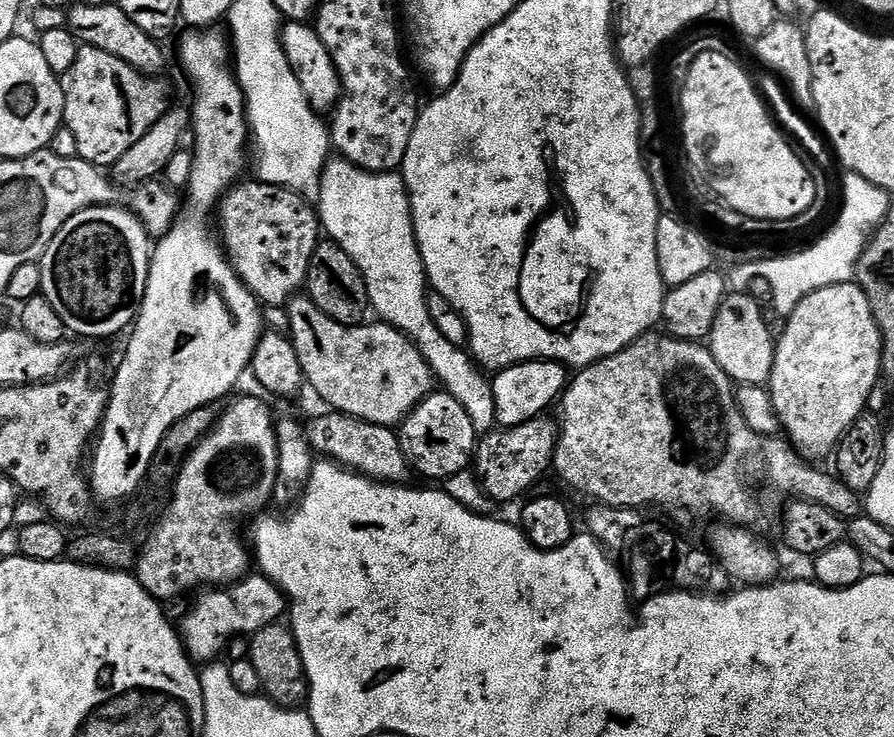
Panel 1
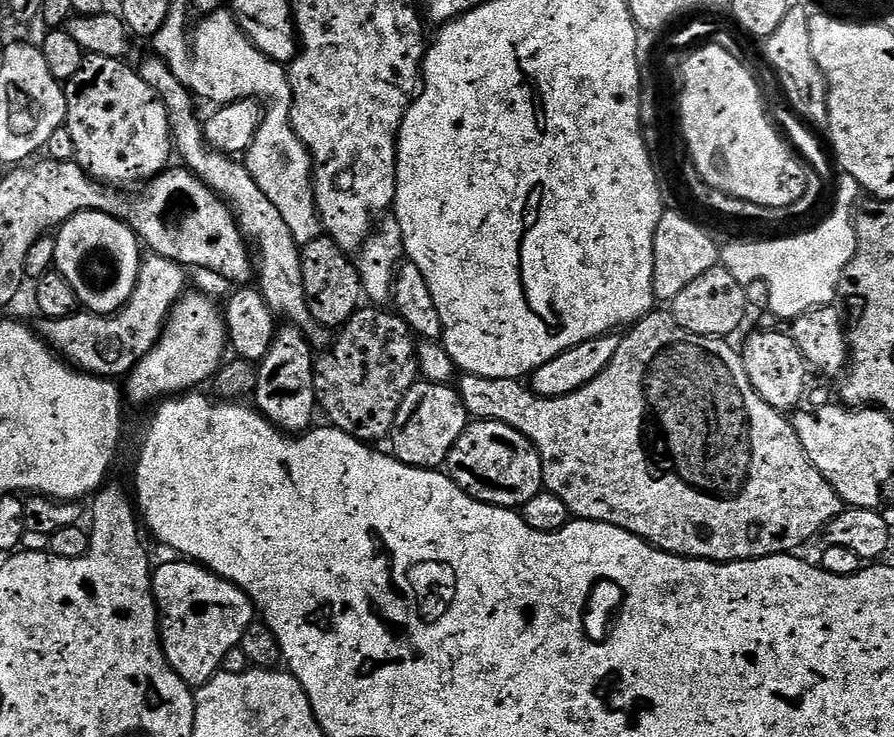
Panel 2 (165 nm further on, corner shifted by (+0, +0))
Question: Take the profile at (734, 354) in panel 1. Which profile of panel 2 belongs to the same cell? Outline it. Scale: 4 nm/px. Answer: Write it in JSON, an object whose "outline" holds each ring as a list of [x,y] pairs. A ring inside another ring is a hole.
{"outline":[[[787,331],[756,332],[745,342],[742,355],[746,366],[746,378],[750,378],[750,386],[758,390],[758,394],[767,404],[785,414],[801,407],[800,399],[803,396],[805,399],[810,388],[810,383],[808,384],[810,365],[792,335]]]}

